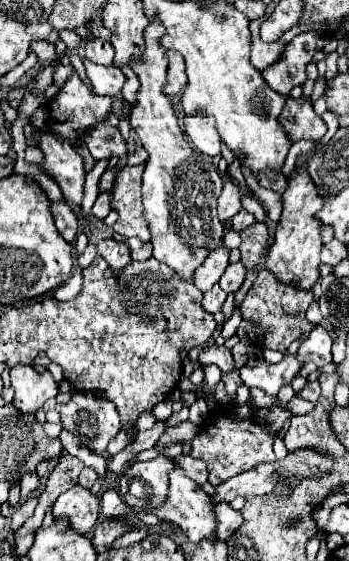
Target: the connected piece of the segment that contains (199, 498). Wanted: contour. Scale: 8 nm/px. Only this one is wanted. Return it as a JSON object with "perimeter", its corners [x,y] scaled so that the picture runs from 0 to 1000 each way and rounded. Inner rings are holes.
{"perimeter":[[[501,825],[496,843],[484,843],[484,886],[473,889],[473,900],[456,907],[441,906],[393,906],[390,914],[441,916],[456,925],[501,932],[553,968],[570,968],[582,961],[610,961],[616,957],[616,918],[610,918],[610,897],[605,886],[542,850],[530,850],[524,836]]]}

